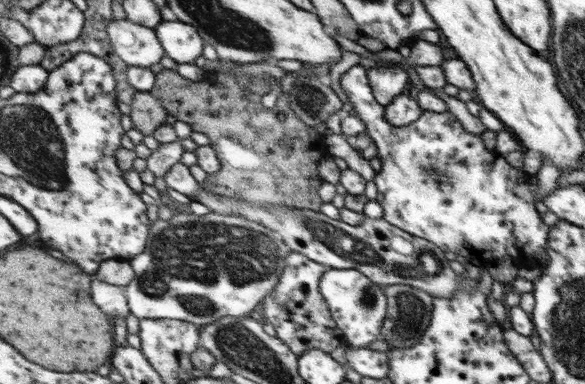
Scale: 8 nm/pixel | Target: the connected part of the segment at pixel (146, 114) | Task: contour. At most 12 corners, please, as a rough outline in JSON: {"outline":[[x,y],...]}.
{"outline":[[137,92],[130,117],[136,130],[154,135],[166,124],[161,99]]}

